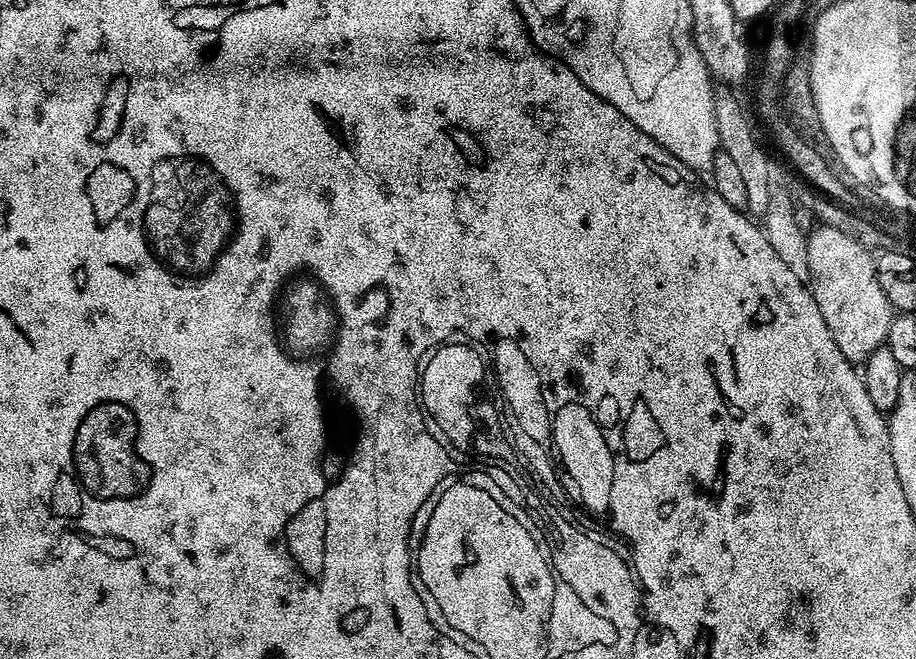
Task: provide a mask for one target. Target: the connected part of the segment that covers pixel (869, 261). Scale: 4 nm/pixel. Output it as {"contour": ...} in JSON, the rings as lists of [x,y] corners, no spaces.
{"contour":[[[816,226],[816,229],[807,233],[806,261],[809,267],[807,285],[812,290],[814,302],[818,302],[818,314],[830,326],[830,334],[834,334],[834,342],[838,342],[838,350],[846,354],[846,358],[854,365],[863,365],[865,360],[874,354],[874,350],[885,347],[888,331],[894,319],[894,309],[891,302],[882,294],[882,286],[878,286],[876,261],[873,253],[848,234],[841,230]]]}

